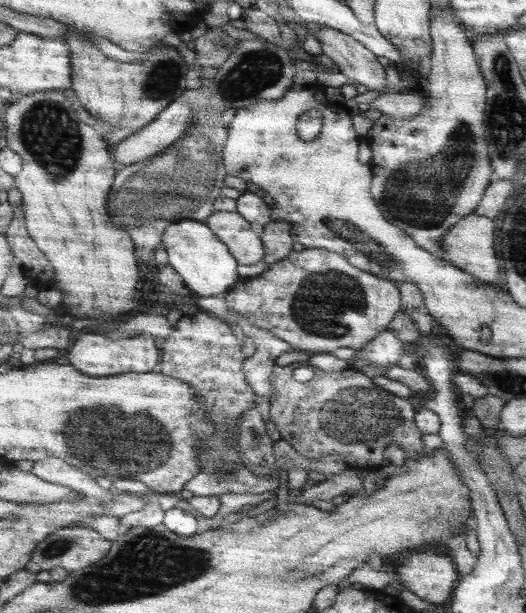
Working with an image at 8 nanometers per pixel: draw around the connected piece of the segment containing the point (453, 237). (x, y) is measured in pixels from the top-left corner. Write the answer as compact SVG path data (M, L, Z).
M467 214L465 218L461 218L445 236L443 236L443 244L441 248L445 248L445 256L451 260L451 264L455 264L457 268L461 268L463 272L467 272L469 276L473 276L473 280L479 280L481 284L487 286L497 286L497 278L499 278L499 264L497 264L497 256L493 250L493 236L495 236L495 224L489 218Z

